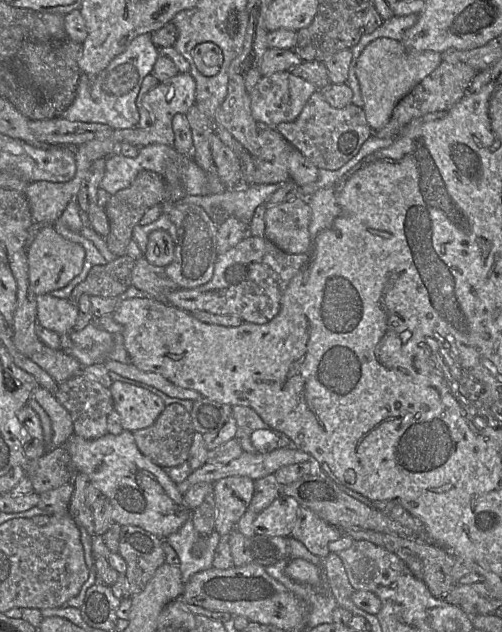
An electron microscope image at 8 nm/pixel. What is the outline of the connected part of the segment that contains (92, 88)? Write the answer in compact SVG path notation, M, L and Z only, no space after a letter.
M151 33L137 36L124 52L97 75L80 74L75 99L61 117L69 121L102 123L114 130L137 127L139 112L136 97L144 77L153 72L158 56L158 48L152 42Z

